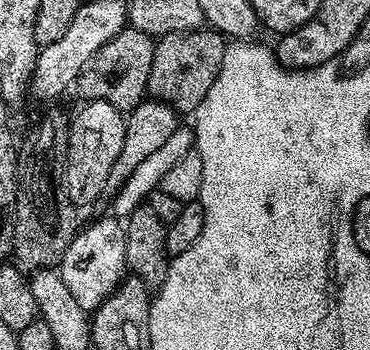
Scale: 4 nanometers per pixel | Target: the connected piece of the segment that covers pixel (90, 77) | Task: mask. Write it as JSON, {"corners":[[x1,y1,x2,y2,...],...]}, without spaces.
{"corners":[[127,26,114,39,104,43,92,56,90,63,86,63,86,67,74,82,75,88,80,88,85,102,106,100,120,112,130,112,143,101,147,92,154,47,153,38,132,26]]}

